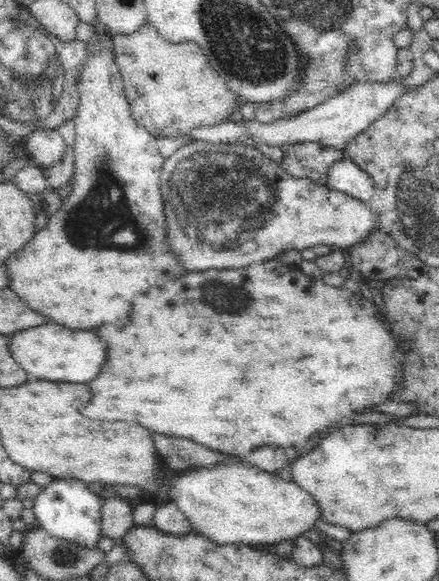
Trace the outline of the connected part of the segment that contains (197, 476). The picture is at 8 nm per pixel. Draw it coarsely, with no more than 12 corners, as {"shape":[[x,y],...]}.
{"shape":[[245,462],[181,472],[166,498],[192,532],[261,547],[323,510]]}

